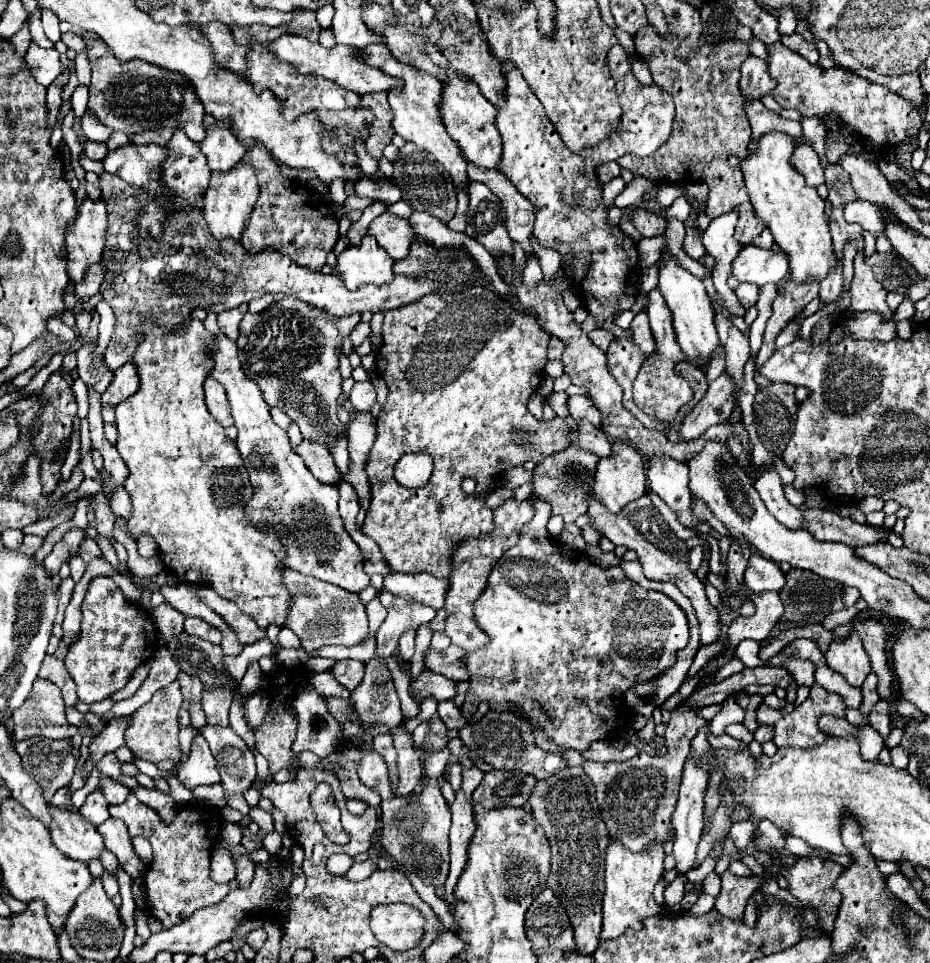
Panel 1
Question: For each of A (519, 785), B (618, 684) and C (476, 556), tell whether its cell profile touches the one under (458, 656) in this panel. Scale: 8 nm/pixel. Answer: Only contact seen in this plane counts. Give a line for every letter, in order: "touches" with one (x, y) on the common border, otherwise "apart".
A: apart
B: touches (467, 668)
C: touches (460, 648)

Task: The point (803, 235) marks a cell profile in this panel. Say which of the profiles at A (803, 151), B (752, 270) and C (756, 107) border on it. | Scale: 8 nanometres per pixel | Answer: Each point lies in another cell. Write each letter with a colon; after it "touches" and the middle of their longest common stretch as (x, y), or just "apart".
A: touches (798, 171)
B: touches (786, 258)
C: touches (779, 131)

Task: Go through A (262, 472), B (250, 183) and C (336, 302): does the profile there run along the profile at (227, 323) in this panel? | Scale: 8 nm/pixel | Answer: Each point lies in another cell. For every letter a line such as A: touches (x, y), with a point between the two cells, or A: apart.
A: touches (228, 337)
B: apart
C: touches (234, 307)

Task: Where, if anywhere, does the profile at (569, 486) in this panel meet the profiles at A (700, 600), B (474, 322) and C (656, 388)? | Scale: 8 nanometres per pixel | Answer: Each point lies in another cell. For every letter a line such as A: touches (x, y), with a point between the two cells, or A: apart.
A: touches (588, 503)
B: touches (553, 454)
C: apart

